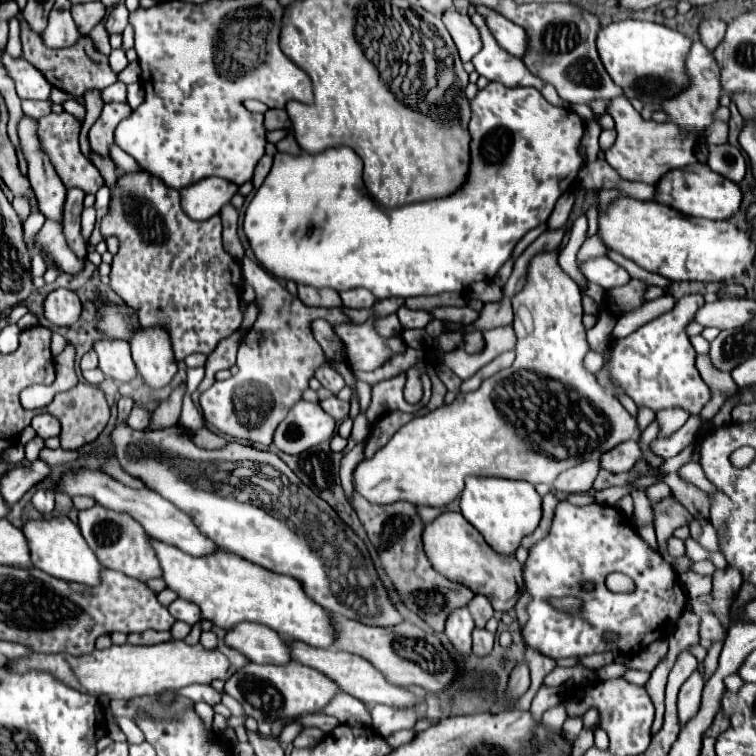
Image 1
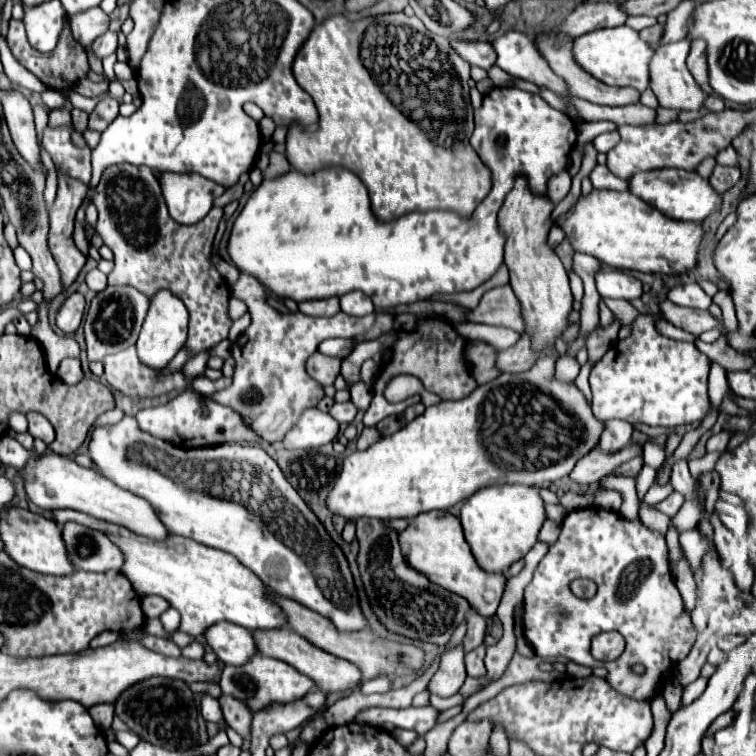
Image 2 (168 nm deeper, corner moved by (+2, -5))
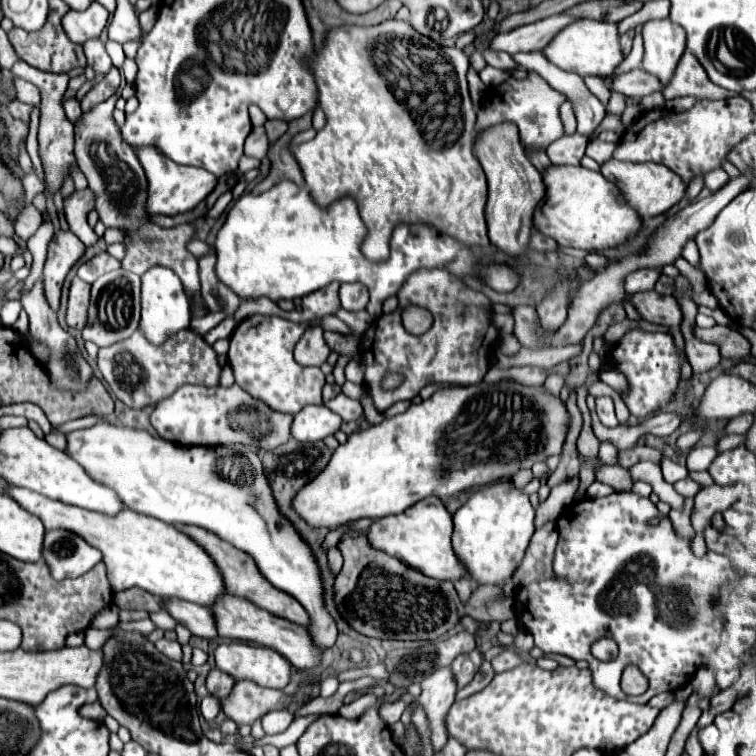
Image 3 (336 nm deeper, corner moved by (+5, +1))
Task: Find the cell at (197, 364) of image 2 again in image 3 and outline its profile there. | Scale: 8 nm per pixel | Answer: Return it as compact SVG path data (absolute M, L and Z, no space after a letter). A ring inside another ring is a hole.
M229 316L229 318L225 318L221 324L217 324L213 330L209 330L209 334L205 336L205 342L213 344L213 342L217 342L217 340L221 340L221 338L229 338L235 328L237 328L237 322L235 322L233 316Z

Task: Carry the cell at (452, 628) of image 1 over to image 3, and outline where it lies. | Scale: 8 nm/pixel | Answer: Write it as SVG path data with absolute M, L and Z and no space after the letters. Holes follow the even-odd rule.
M439 668L429 678L421 680L419 702L427 712L431 724L431 742L435 750L443 748L445 740L449 738L443 718L455 700L455 692L457 692L457 682L453 678L451 668Z

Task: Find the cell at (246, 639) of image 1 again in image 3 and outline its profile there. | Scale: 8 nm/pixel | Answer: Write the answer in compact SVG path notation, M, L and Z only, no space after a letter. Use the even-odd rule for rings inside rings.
M169 600L169 604L163 602L163 608L179 624L185 624L185 628L189 628L193 636L199 636L199 638L205 638L205 640L219 638L215 614L209 608L201 608L199 604L189 604L185 600Z

